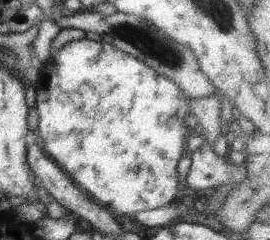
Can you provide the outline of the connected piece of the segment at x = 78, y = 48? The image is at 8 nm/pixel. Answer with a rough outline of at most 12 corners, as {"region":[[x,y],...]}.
{"region":[[101,39],[39,70],[38,142],[117,215],[178,195],[190,98]]}

